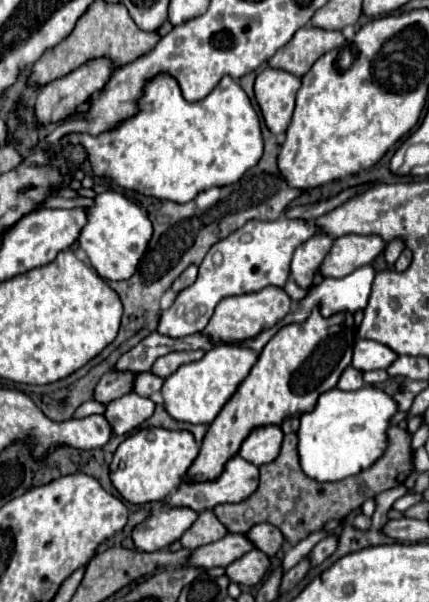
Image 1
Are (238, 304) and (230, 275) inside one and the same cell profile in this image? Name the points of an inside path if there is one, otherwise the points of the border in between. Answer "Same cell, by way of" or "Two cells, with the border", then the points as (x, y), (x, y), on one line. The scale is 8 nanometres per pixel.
Two cells, with the border (203, 332), (215, 312), (215, 307), (225, 297), (242, 295), (243, 293), (254, 293), (269, 285), (284, 288)

